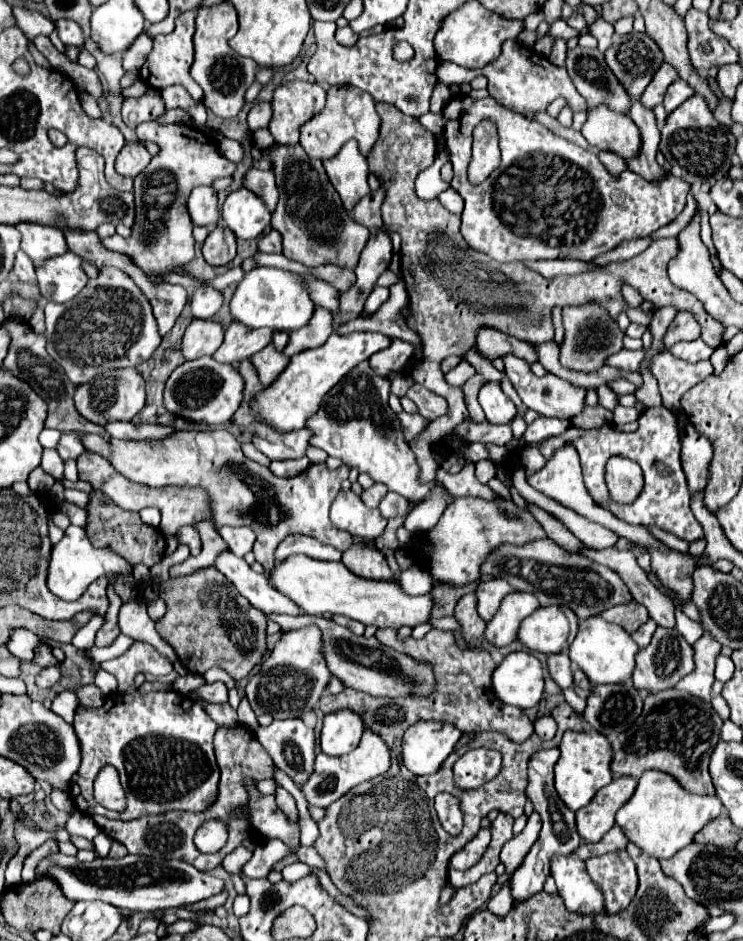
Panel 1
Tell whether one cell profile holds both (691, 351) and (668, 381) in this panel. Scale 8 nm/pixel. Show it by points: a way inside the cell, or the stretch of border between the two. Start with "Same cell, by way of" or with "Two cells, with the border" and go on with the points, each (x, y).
Two cells, with the border (669, 349), (669, 352), (673, 356), (675, 356), (675, 358), (686, 360), (687, 362), (699, 363), (703, 360), (710, 360)

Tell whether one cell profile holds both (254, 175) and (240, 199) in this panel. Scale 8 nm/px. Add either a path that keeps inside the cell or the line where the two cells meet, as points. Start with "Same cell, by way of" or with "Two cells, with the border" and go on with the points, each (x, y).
Two cells, with the border (244, 187), (251, 190), (251, 192), (253, 192), (255, 196), (258, 196), (265, 203), (265, 206), (268, 208), (268, 211), (272, 215)

